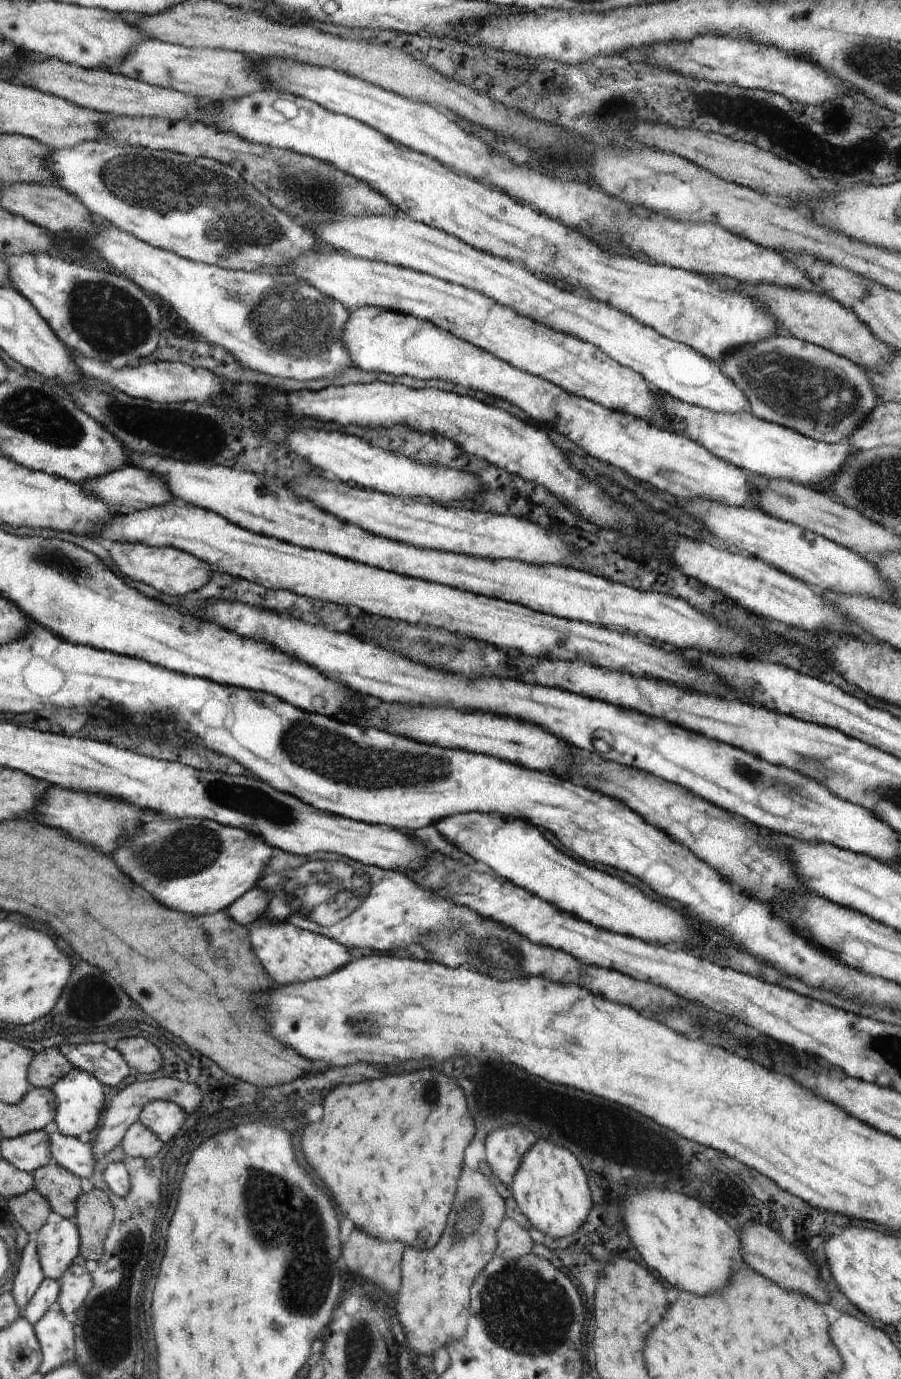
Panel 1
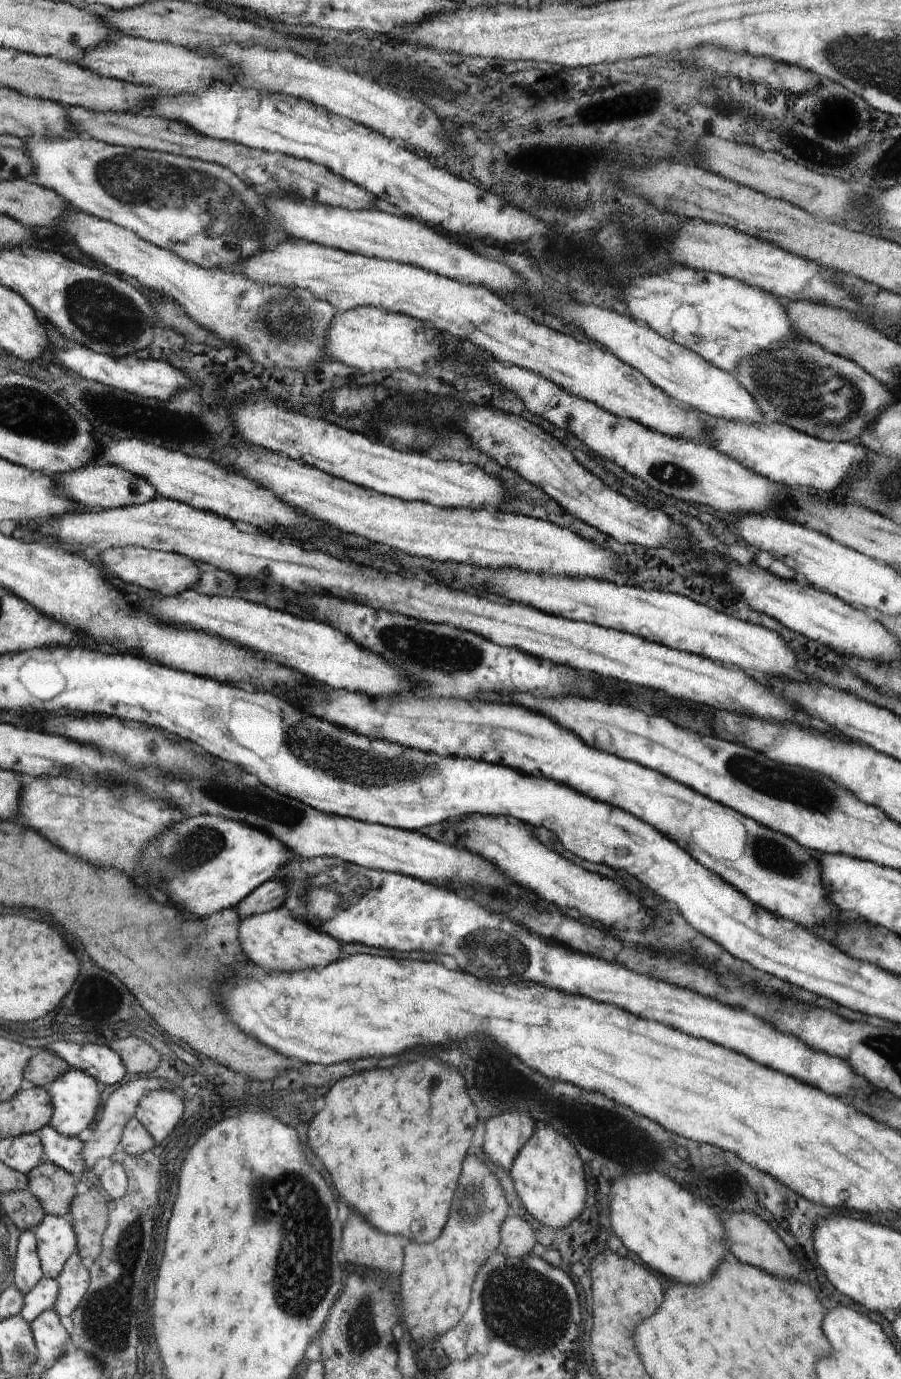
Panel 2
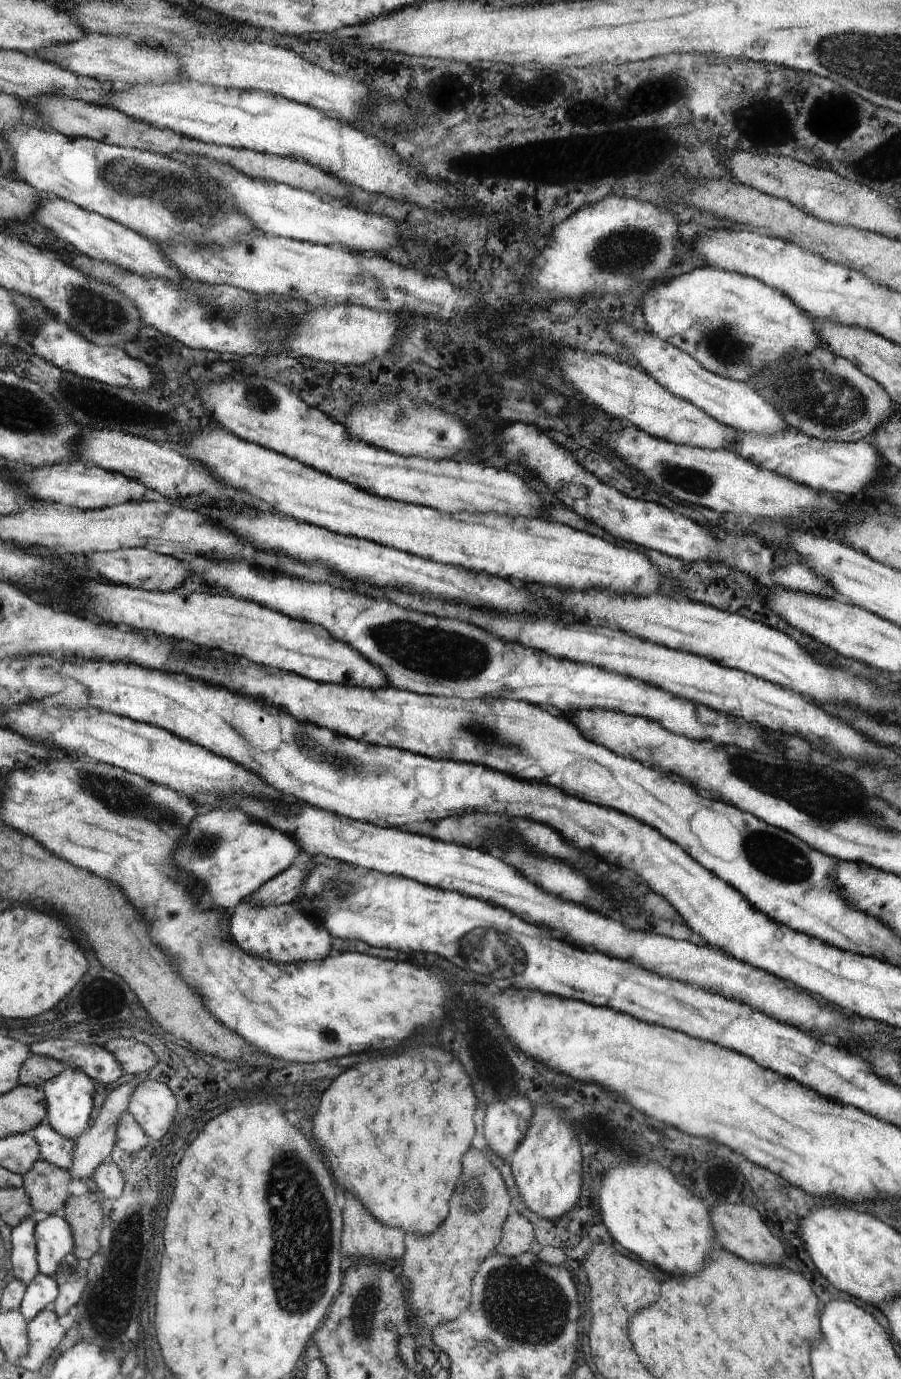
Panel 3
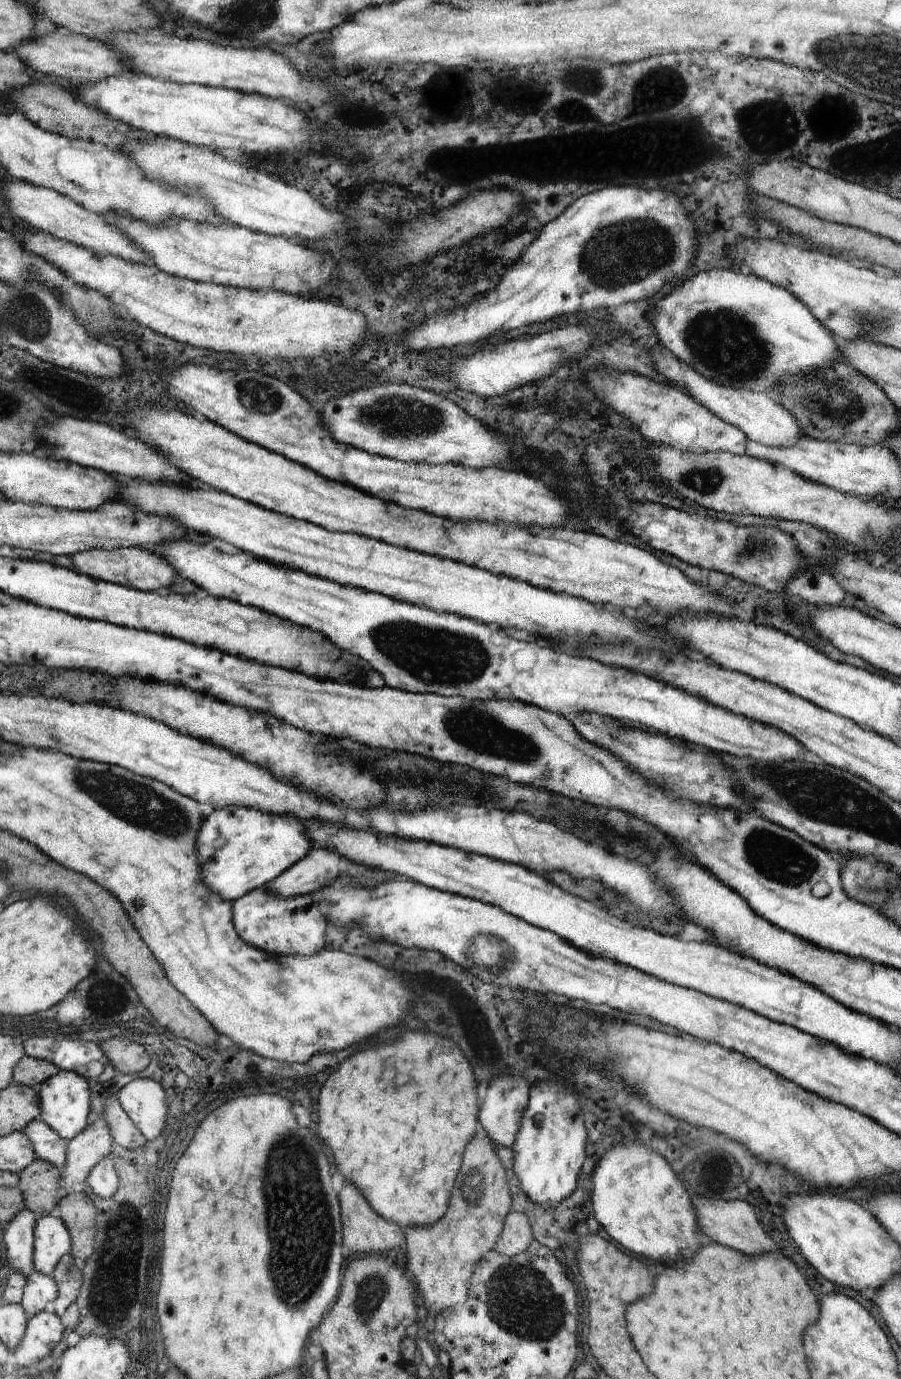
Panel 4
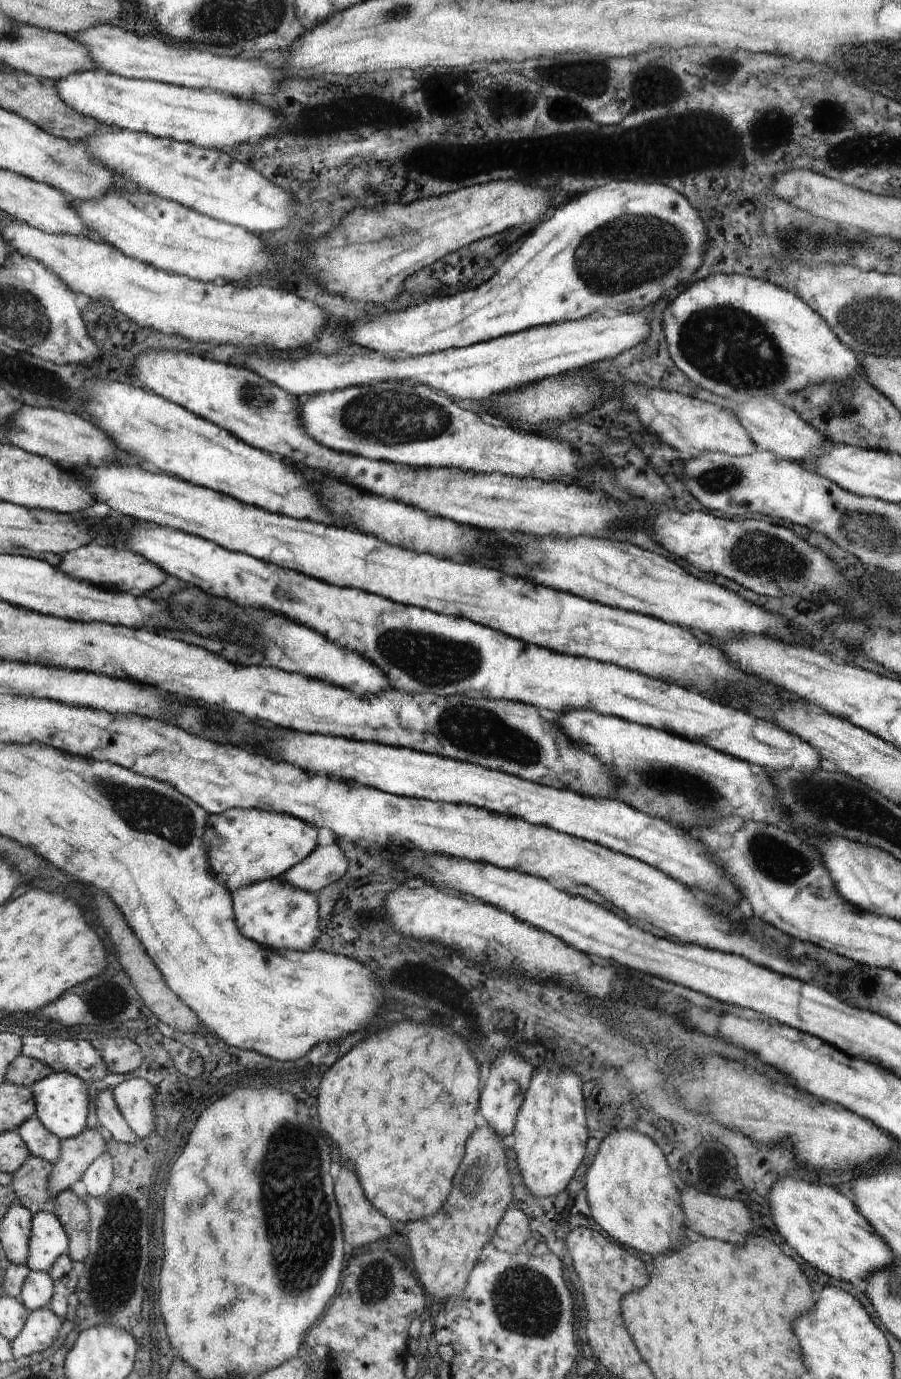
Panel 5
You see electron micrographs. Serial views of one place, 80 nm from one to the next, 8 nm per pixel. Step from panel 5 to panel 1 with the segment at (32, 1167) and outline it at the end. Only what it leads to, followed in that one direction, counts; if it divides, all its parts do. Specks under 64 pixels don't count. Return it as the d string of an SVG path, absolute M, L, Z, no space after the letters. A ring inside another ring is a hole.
M57 1162L42 1167L34 1174L35 1188L51 1202L53 1212L75 1220L79 1201L85 1194L82 1177Z

